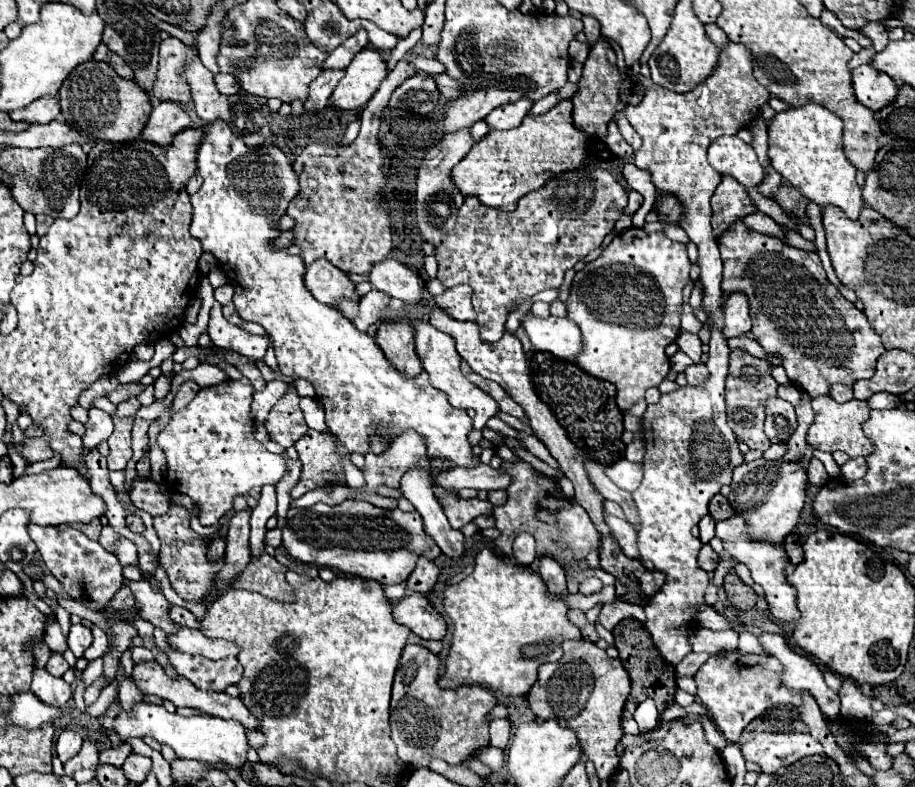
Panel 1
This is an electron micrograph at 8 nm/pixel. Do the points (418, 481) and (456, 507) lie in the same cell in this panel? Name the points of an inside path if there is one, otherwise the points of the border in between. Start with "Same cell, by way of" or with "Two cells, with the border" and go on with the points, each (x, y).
Two cells, with the border (433, 479), (433, 493), (437, 501), (440, 501), (451, 527), (461, 530)

